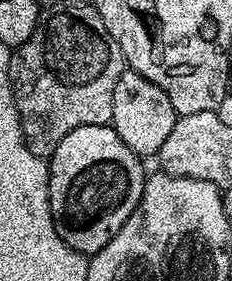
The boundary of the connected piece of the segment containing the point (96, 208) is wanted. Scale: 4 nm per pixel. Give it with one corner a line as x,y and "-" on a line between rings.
111,125
74,128
48,162
48,199
54,228
74,252
96,254
130,220
142,196
145,163
118,137

